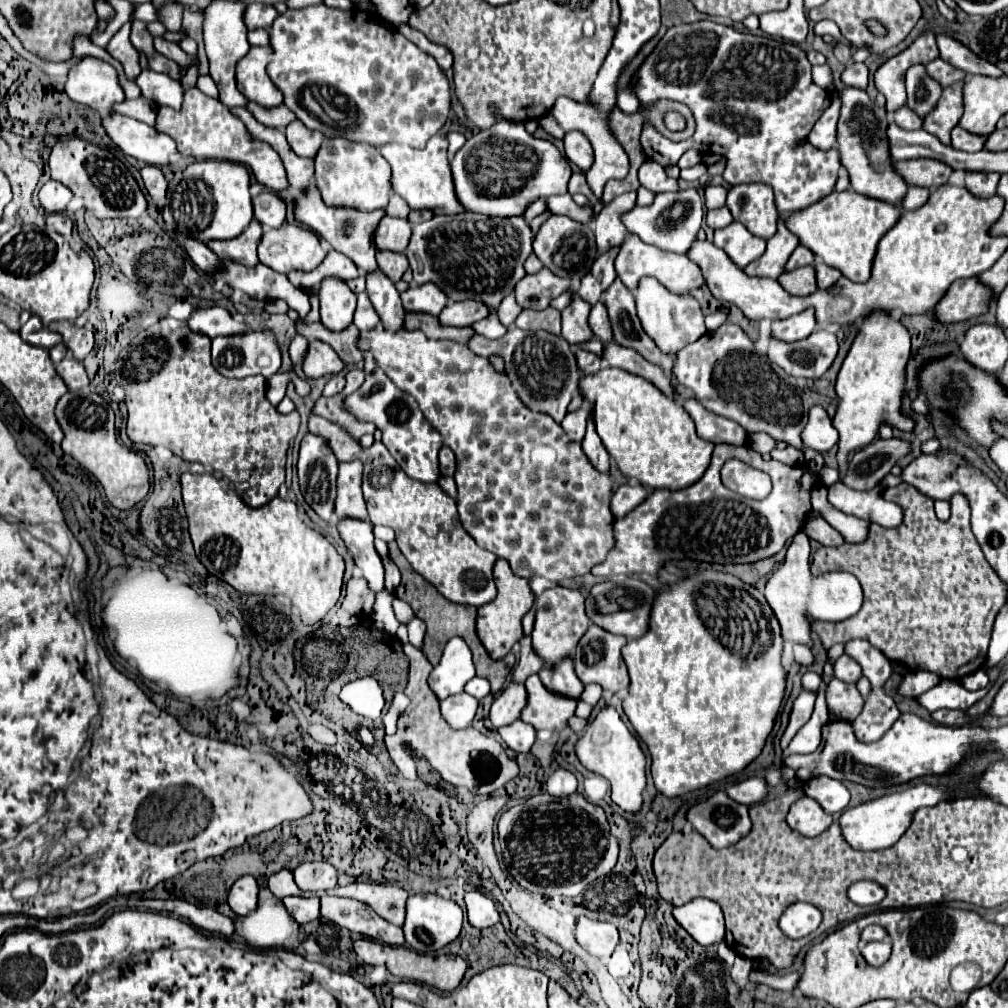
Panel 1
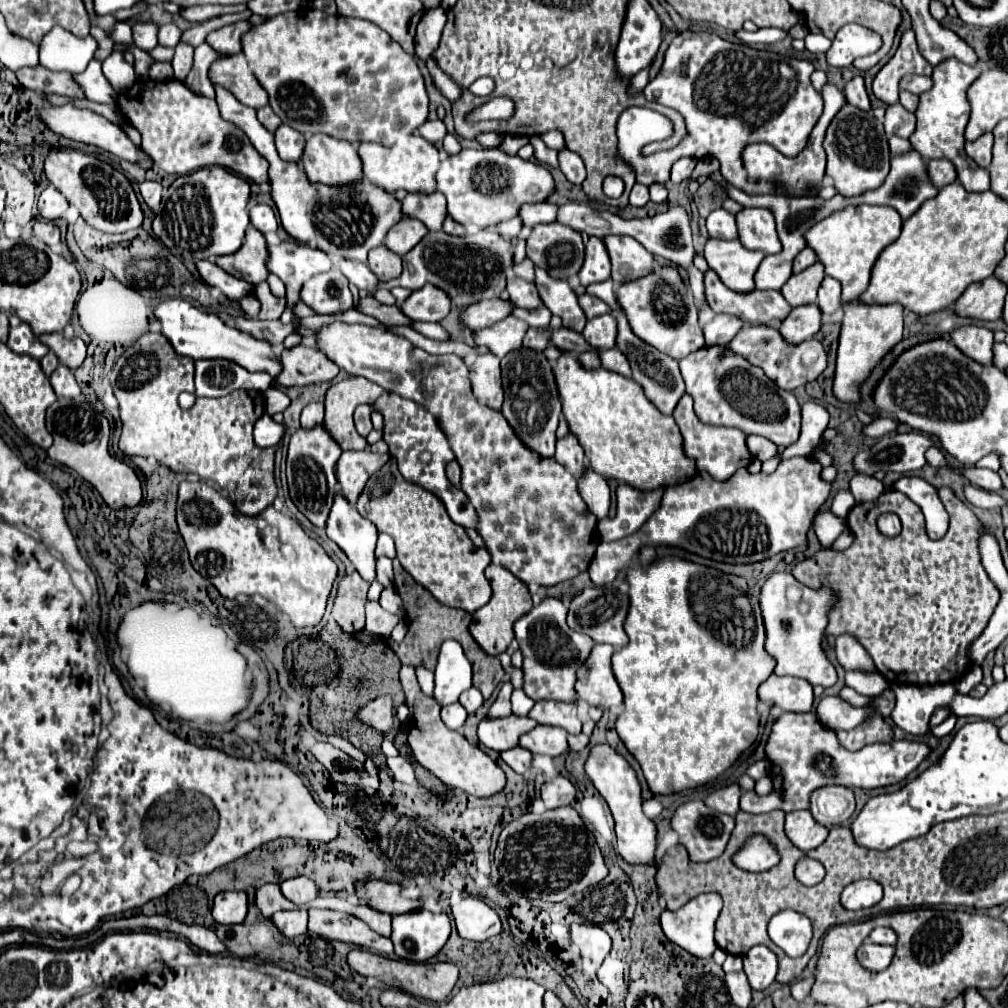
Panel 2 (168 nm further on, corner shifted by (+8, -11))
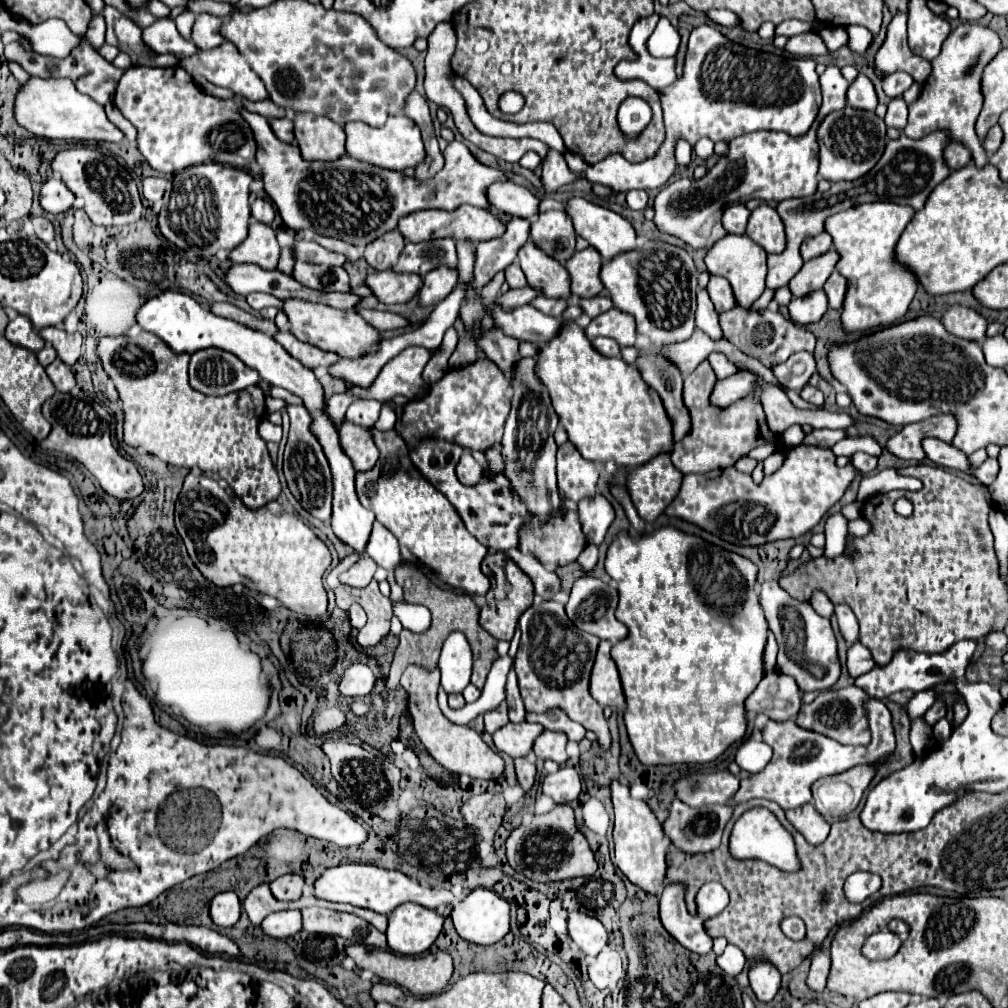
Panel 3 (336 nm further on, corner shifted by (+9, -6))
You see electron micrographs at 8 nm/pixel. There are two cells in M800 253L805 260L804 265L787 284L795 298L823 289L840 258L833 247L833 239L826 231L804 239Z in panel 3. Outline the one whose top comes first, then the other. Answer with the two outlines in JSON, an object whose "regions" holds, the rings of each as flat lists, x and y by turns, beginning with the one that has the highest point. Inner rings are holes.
{"regions":[[[822,232,820,235,808,237,804,239,801,244,800,253,802,259,805,261,820,256,830,250,833,247,833,239,830,237,828,232]],[[832,247,828,252,805,261,800,271,787,284,793,297,801,298,815,290,823,289,824,283,835,271,839,258,838,252]]]}

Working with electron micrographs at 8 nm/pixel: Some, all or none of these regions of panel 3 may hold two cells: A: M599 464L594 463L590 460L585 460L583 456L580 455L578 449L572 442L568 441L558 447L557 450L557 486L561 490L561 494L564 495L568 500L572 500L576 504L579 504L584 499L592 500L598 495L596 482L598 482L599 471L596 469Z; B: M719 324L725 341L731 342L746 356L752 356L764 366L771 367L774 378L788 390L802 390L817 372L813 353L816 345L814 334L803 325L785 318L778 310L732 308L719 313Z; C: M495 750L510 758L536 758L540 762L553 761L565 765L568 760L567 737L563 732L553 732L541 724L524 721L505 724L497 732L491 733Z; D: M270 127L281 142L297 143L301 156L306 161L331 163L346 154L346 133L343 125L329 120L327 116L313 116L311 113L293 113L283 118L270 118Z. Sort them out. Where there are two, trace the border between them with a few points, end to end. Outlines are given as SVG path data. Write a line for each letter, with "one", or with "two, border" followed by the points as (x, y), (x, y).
A: one
B: two, border (812, 352), (808, 350), (797, 351), (782, 362), (770, 366)
C: two, border (545, 729), (532, 745), (534, 757)
D: two, border (291, 115), (293, 129), (295, 142)

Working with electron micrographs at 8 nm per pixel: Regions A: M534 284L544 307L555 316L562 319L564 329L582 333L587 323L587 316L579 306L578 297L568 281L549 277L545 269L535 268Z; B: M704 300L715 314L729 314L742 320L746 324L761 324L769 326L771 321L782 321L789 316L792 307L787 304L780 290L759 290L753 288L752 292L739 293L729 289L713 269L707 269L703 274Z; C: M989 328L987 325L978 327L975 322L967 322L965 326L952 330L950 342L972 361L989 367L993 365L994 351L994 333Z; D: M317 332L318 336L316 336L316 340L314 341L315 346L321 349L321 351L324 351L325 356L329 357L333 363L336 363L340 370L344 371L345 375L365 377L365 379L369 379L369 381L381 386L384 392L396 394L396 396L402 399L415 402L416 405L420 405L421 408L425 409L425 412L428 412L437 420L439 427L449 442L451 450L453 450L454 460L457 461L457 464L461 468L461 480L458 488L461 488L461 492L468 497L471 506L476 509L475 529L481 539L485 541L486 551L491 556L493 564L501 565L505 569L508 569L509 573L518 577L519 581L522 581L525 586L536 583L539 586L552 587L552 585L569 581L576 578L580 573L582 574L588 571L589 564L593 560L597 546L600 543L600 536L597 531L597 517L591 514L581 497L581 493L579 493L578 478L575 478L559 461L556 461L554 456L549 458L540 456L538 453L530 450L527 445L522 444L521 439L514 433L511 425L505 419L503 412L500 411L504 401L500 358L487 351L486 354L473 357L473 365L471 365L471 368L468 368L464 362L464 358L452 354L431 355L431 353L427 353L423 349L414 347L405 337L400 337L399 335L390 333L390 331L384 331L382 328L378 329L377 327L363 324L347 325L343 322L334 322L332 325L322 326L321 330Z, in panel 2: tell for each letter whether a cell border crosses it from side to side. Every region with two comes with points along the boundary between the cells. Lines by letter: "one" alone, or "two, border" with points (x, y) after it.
A: one
B: one
C: one
D: two, border (469, 368), (468, 376), (473, 395), (483, 404), (499, 410)

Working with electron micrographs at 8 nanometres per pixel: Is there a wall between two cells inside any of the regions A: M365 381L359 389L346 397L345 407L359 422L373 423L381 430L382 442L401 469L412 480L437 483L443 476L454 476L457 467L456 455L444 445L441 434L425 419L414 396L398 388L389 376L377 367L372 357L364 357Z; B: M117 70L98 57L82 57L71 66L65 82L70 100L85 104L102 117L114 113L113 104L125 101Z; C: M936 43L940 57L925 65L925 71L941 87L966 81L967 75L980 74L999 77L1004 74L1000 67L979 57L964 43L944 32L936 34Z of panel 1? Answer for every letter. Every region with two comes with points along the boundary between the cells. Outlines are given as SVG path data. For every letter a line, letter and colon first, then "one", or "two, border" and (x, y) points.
A: two, border (444, 445), (438, 453), (441, 475)
B: one
C: two, border (939, 57), (962, 69), (967, 74)

